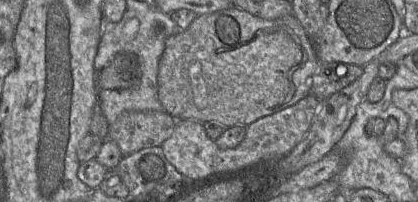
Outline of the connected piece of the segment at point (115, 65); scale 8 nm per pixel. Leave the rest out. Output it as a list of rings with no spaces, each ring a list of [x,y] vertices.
[[[119,52],[102,70],[97,72],[97,87],[102,89],[128,89],[141,78],[138,57],[131,52]]]

